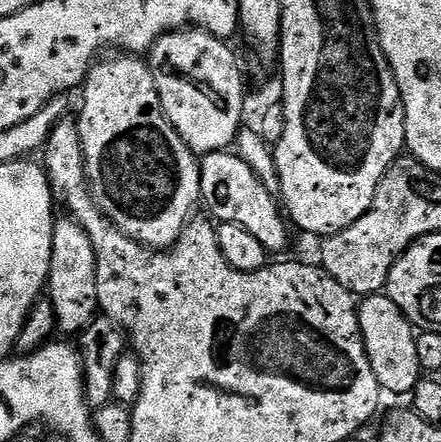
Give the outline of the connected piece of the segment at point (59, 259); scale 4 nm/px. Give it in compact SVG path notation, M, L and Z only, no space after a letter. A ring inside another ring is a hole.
M72 217L58 218L53 224L53 248L47 297L52 300L57 318L57 330L62 336L73 335L89 328L98 318L97 258L91 245L91 237Z

